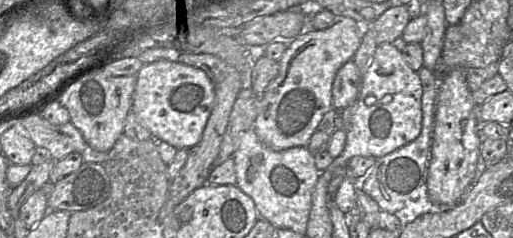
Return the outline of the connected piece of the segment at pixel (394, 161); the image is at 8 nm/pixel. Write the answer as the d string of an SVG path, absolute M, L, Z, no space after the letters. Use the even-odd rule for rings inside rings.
M425 66L420 68L418 75L423 89L421 99L422 128L420 135L409 144L378 158L367 176L358 183L359 189L369 195L378 204L380 210L390 214L395 214L402 209L410 208L412 210L411 203L414 203L421 197L421 187L426 182L435 121L438 82L435 80L432 71L427 72Z

